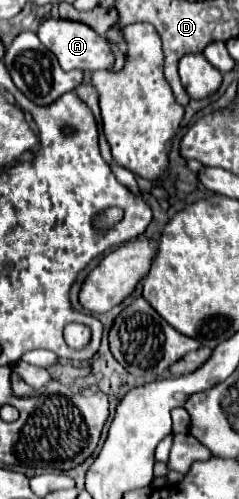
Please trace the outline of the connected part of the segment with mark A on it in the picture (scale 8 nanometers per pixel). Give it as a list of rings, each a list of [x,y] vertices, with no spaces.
[[[48,17],[40,25],[36,35],[38,35],[40,43],[56,55],[56,59],[64,71],[72,71],[72,69],[98,71],[98,69],[108,69],[114,63],[114,55],[112,55],[108,43],[92,27],[88,27],[84,23],[68,21],[68,19],[60,19],[60,17]]]

